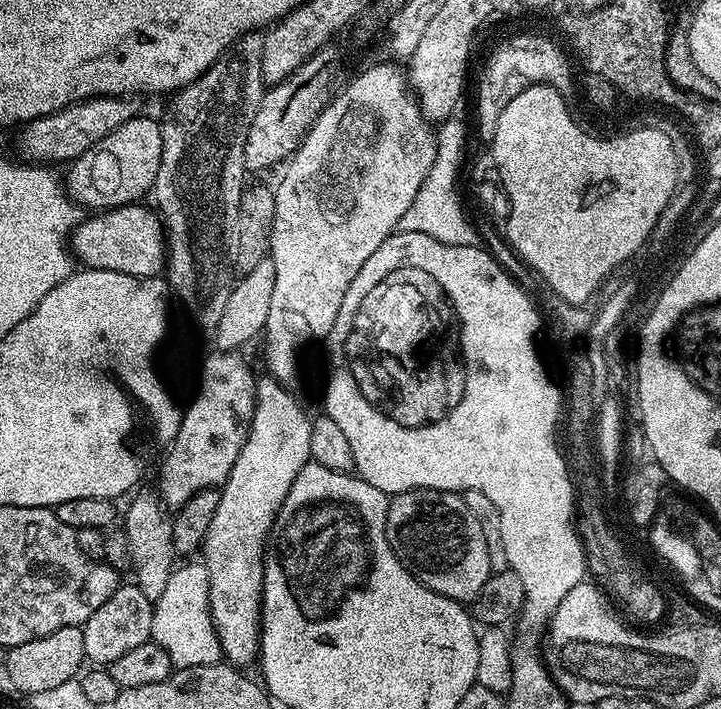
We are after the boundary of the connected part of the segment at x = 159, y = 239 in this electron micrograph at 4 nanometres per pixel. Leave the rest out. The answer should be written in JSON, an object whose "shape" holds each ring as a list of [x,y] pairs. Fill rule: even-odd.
{"shape":[[[137,202],[97,211],[81,219],[70,234],[70,252],[84,268],[114,270],[131,276],[159,277],[166,268],[164,225],[147,203]]]}

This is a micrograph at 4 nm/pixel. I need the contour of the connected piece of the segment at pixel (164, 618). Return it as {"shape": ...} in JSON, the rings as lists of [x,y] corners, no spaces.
{"shape":[[[192,562],[173,567],[162,598],[158,598],[152,606],[152,640],[170,654],[170,662],[177,669],[218,664],[222,660],[218,634],[210,614],[208,571],[203,562],[188,563]]]}

